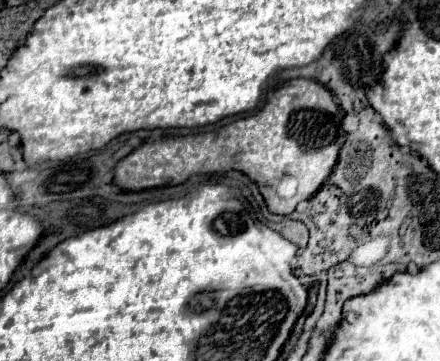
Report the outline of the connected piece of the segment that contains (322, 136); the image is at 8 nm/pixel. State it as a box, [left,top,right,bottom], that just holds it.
[114,78,342,214]

